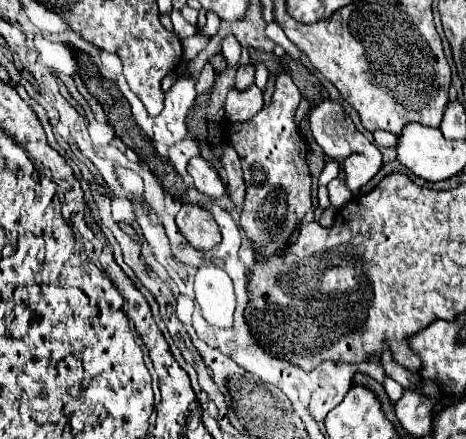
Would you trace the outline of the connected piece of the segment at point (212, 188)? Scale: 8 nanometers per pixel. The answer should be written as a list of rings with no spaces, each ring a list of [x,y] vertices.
[[[201,156],[189,160],[187,172],[189,172],[189,176],[193,178],[193,186],[195,186],[201,194],[209,196],[211,200],[217,200],[217,198],[223,196],[225,186],[223,186],[223,182],[221,182],[221,178],[217,176],[215,168],[209,166]]]

